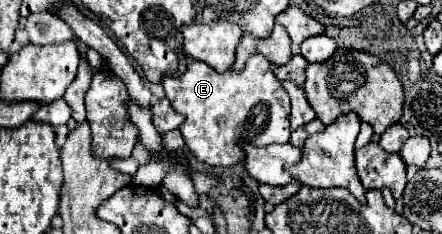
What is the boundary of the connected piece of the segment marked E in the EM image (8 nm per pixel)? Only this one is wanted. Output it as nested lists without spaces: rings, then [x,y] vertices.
[[[252,54],[248,58],[244,70],[236,72],[234,68],[228,68],[222,74],[204,62],[192,60],[188,64],[188,70],[180,78],[164,76],[162,86],[164,86],[166,98],[170,100],[174,110],[186,116],[184,124],[180,126],[180,132],[186,140],[186,146],[200,162],[214,164],[214,166],[232,166],[244,158],[242,144],[252,142],[256,146],[268,146],[268,144],[276,144],[276,142],[284,144],[290,138],[288,92],[284,92],[284,86],[280,84],[280,80],[276,80],[276,74],[272,72],[272,64],[268,60],[264,60],[264,56],[260,56],[260,54]]]

